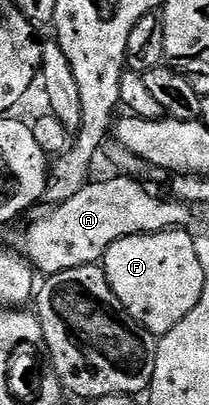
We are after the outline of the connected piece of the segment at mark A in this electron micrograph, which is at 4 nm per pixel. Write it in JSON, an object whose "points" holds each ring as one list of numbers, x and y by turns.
{"points":[[117,177,121,179,101,179,86,183,75,197,67,201,50,206,50,211,45,211,25,232,21,235,19,250,42,276,48,277,55,273,63,273,67,269,79,269,80,267,92,267,104,260,107,249,115,245,115,241,126,239,132,235,160,235,178,229,185,229,192,221,193,215,190,204,180,203,178,199,166,197,160,199,152,195,141,184,142,180,137,177]]}

